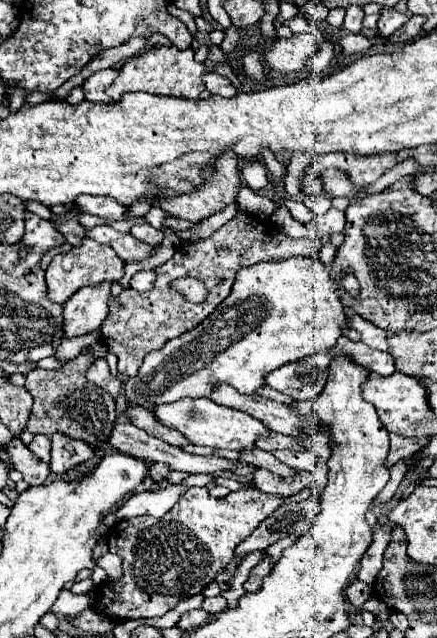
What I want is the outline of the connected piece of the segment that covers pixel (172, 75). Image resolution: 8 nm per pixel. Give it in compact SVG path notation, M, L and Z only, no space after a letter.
M159 46L149 50L145 56L135 58L131 62L127 62L119 76L115 78L115 82L107 88L107 94L111 96L111 100L121 100L121 96L125 92L149 92L149 94L157 94L157 96L185 96L185 98L197 98L205 86L201 76L207 72L207 66L197 62L195 52L191 48L187 50L179 50L175 46Z

